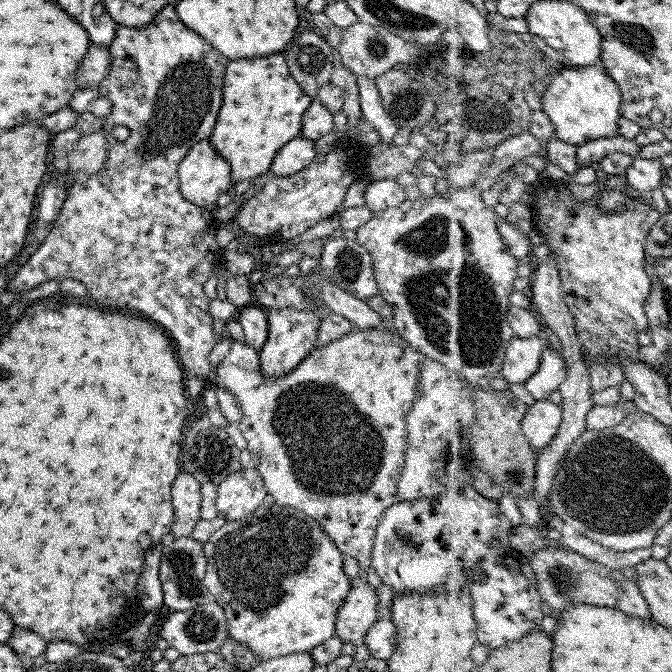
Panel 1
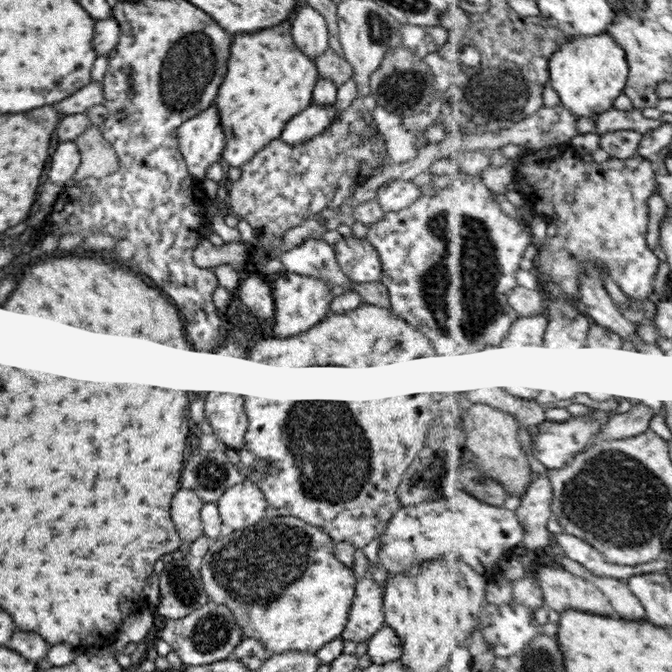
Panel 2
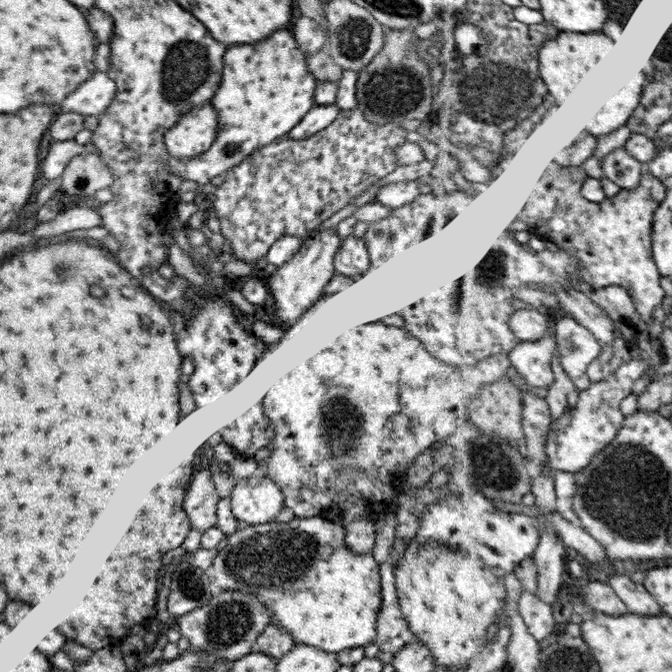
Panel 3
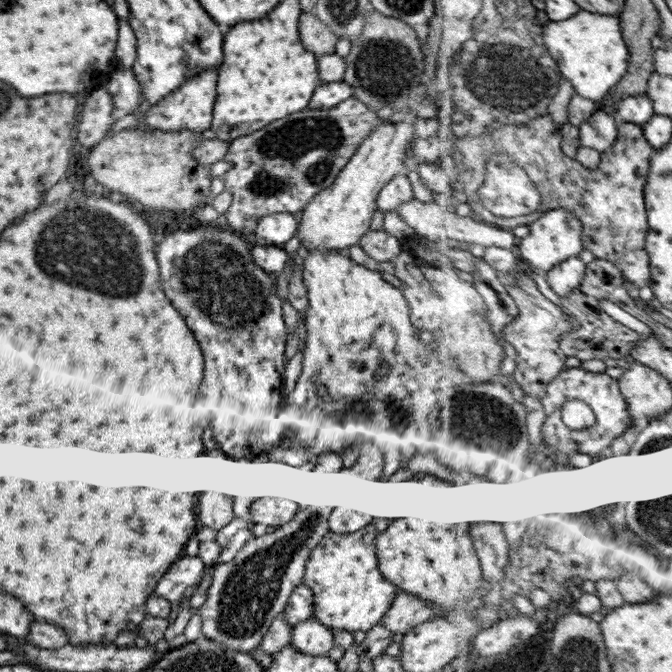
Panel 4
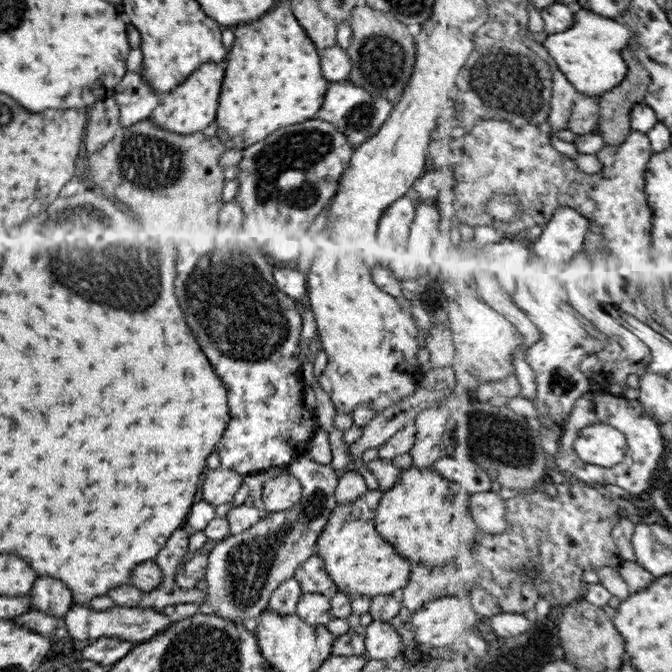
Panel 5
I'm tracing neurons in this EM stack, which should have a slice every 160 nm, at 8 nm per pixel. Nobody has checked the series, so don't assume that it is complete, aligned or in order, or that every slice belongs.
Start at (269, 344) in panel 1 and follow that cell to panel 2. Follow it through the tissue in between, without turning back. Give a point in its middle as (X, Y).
(300, 302)

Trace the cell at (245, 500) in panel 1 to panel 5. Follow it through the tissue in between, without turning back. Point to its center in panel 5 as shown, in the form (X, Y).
(282, 491)

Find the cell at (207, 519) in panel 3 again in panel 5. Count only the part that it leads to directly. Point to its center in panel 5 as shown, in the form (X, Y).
(220, 486)

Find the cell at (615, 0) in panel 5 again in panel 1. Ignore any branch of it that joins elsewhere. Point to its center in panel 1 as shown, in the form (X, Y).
(563, 29)

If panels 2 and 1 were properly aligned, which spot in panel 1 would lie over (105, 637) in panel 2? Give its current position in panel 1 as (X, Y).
(106, 628)

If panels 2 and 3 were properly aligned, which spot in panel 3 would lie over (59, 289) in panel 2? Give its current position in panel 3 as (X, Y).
(39, 298)

